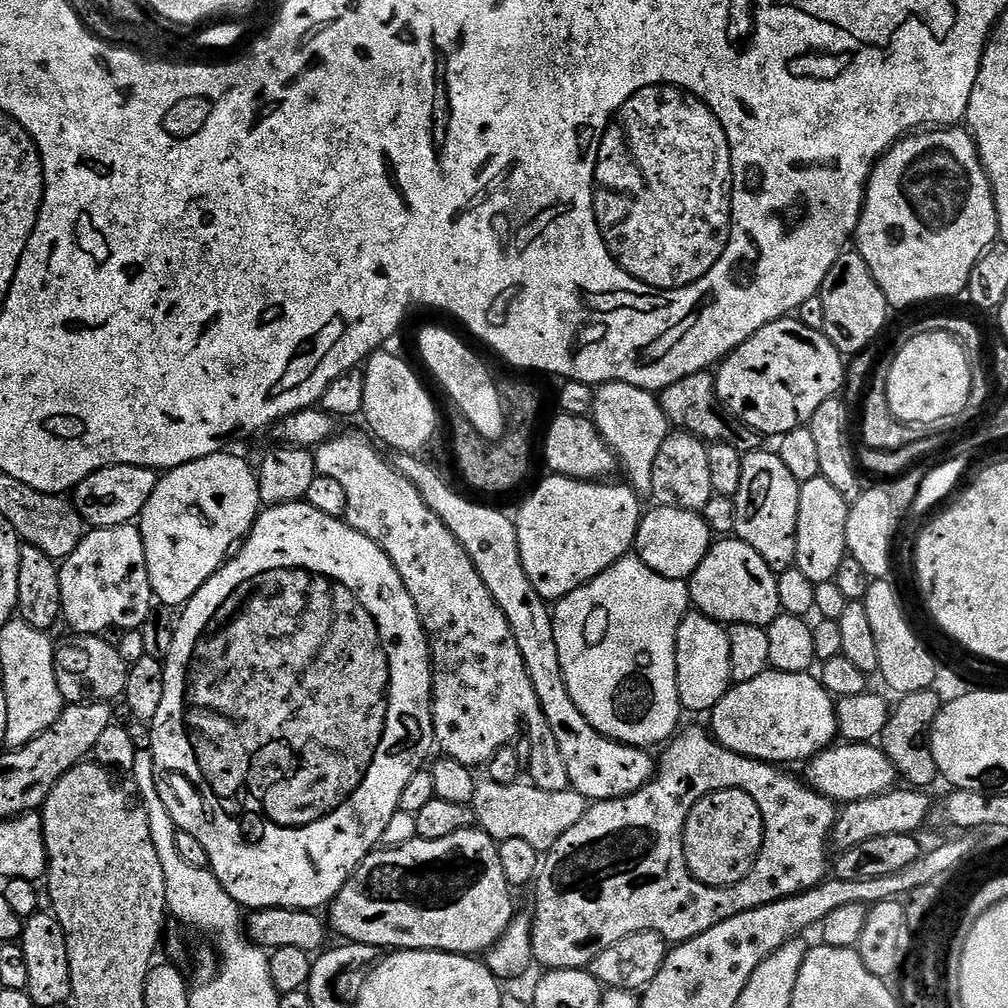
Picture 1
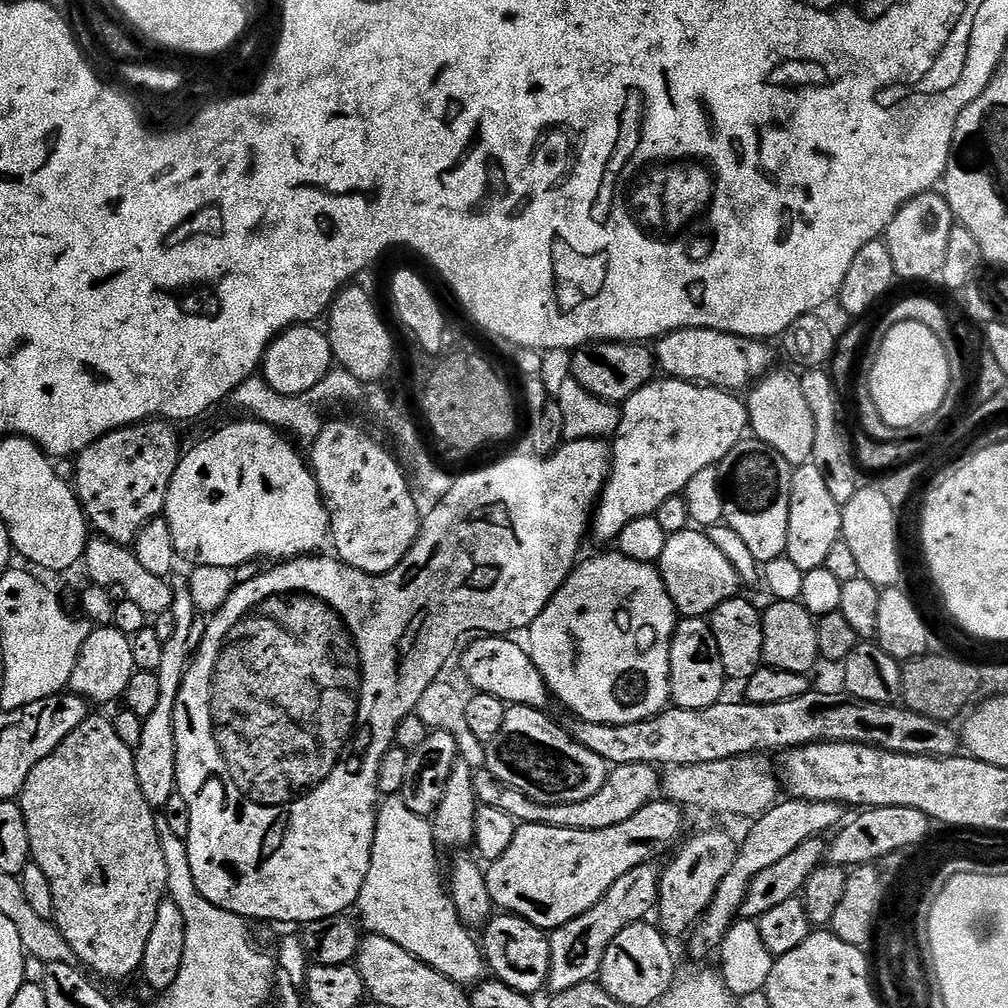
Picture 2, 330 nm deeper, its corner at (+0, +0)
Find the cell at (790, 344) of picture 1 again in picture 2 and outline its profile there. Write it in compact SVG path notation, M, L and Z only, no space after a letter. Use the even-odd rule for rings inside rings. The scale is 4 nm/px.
M683 328L677 332L671 332L661 336L654 344L654 355L659 371L665 377L674 380L686 380L690 384L703 384L710 388L722 388L725 390L747 389L756 383L762 376L773 371L772 352L769 345L762 340L751 340L745 336L735 336L729 332L718 330L706 330L705 328Z

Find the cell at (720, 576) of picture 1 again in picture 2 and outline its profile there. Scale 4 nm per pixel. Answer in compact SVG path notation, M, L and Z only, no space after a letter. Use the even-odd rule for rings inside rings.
M689 530L669 536L666 550L662 550L662 558L658 561L658 571L677 613L684 618L707 617L718 606L722 606L722 602L737 596L742 587L740 575L736 573L734 566L730 566L730 562L719 552L718 546L714 546L714 542L710 542L707 534L700 530Z

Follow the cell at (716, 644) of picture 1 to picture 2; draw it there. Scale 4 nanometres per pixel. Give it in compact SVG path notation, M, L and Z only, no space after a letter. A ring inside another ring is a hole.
M684 618L672 635L670 646L670 700L677 708L702 710L721 703L726 685L722 670L722 654L714 642L711 623L704 618Z

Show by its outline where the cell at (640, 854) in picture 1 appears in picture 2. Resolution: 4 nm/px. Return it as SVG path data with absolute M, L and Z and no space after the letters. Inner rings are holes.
M649 862L622 874L610 890L592 907L578 918L566 922L566 926L555 929L551 933L548 945L550 946L550 974L548 975L549 993L555 994L570 990L570 986L578 986L595 981L600 975L602 958L606 958L606 950L614 938L626 926L639 924L645 919L648 911L653 911L660 895L659 867Z

